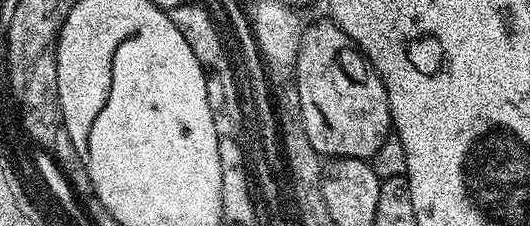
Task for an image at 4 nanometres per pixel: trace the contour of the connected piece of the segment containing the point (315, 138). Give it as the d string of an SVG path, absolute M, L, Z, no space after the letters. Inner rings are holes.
M324 18L324 20L320 20L317 24L312 25L309 23L307 27L303 29L301 34L301 46L298 47L294 67L294 82L298 86L298 98L302 98L302 118L306 122L306 134L310 138L310 146L314 146L314 150L318 150L320 157L335 158L345 156L346 158L358 158L359 160L371 161L374 150L378 150L378 146L382 146L382 142L386 142L386 138L392 128L392 115L388 109L388 95L384 89L382 78L372 69L372 65L368 63L363 52L352 43L350 37L348 37L339 26L332 23L331 19Z

